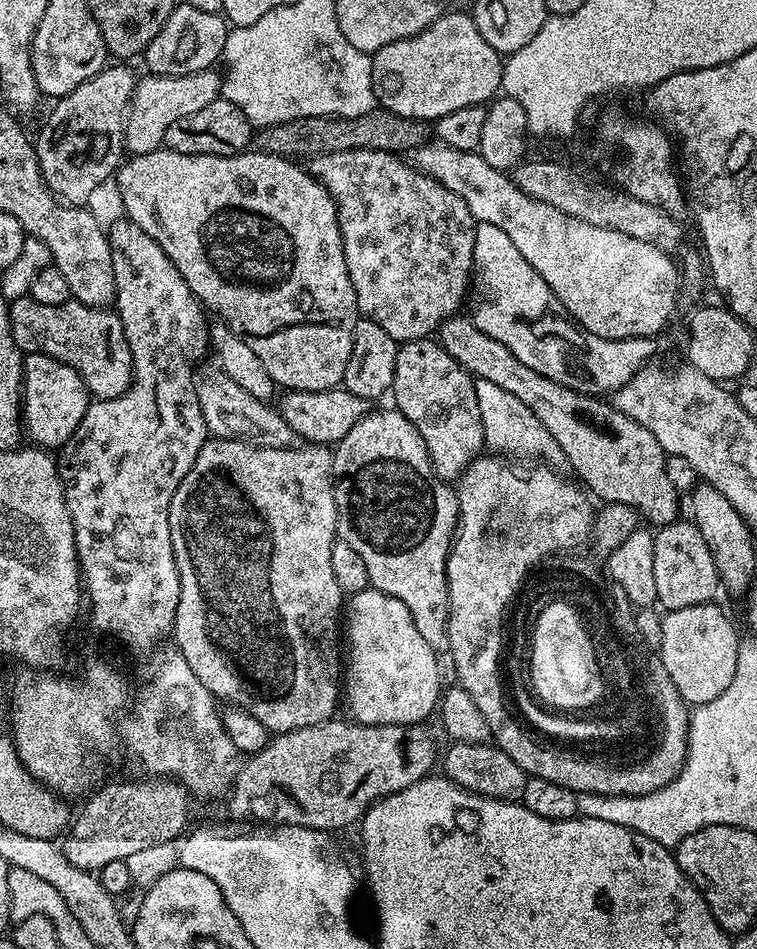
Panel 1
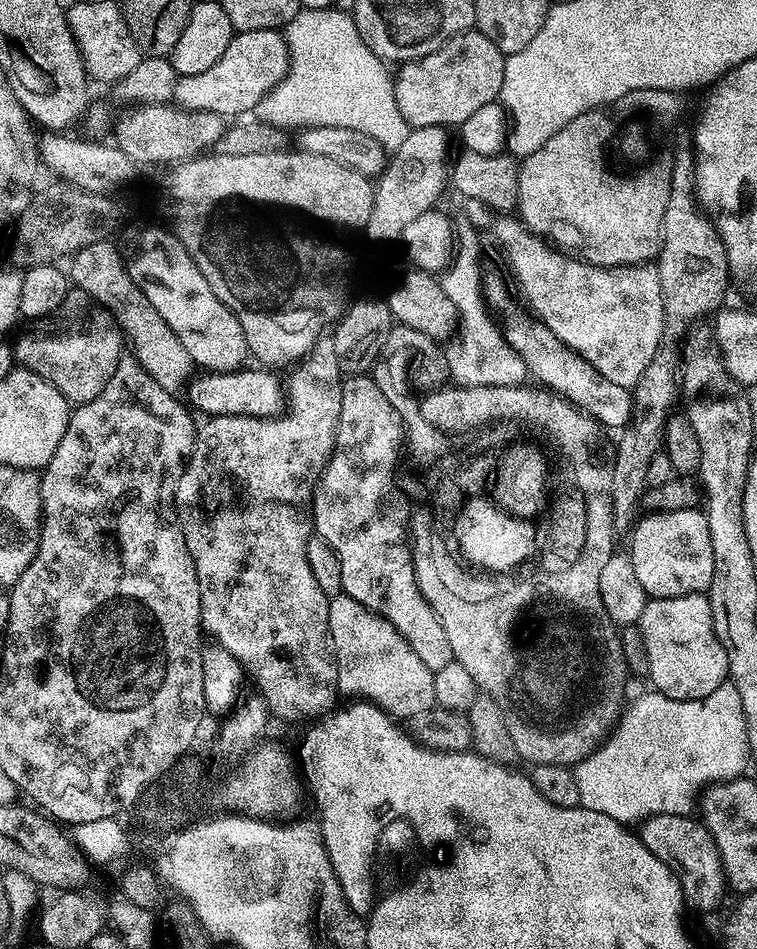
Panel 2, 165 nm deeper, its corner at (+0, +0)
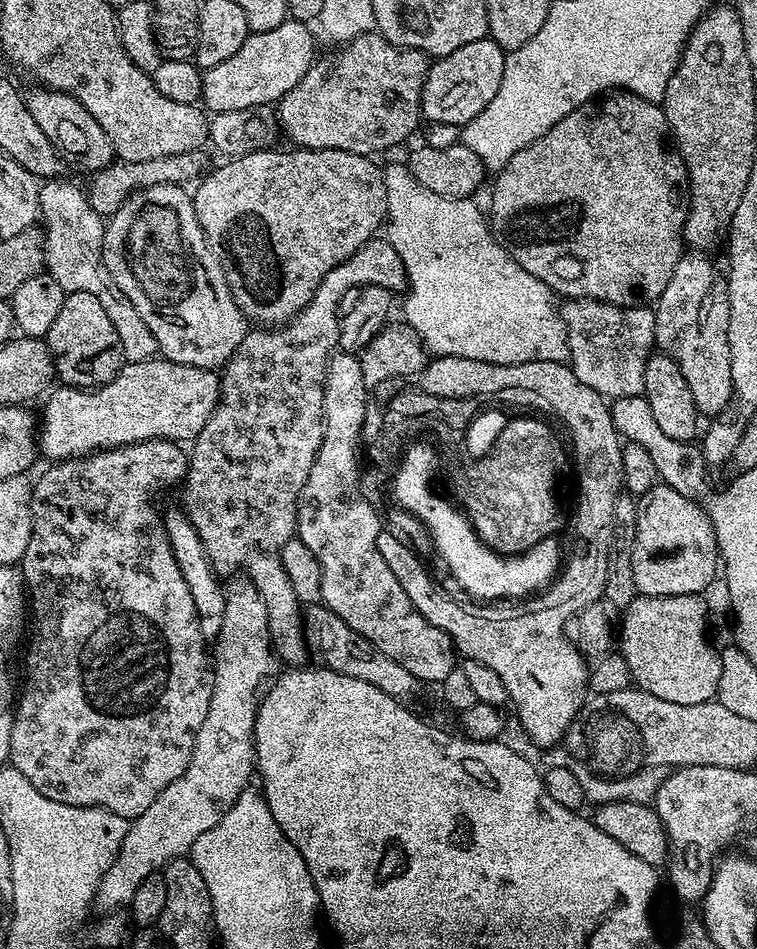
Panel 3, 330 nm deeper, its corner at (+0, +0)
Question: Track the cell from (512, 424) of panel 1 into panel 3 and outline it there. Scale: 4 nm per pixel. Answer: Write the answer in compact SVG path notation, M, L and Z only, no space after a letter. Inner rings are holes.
M391 162L383 165L384 181L386 182L386 202L388 203L388 214L386 217L386 238L398 250L398 258L406 266L406 291L404 296L404 316L403 323L411 326L418 334L418 338L423 342L425 349L433 357L453 356L454 358L474 358L478 362L494 362L495 364L517 364L518 362L534 362L535 360L549 360L558 362L559 360L568 360L568 335L564 319L560 317L560 308L554 299L554 293L551 288L534 274L526 274L518 262L506 251L504 245L492 235L492 229L489 221L480 213L480 208L475 203L475 199L455 200L446 198L442 194L434 194L430 190L417 186L416 179L412 177L409 165L407 163L393 164Z

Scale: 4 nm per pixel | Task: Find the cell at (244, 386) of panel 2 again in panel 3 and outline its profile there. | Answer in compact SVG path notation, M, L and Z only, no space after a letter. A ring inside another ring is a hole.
M163 358L125 363L120 373L100 388L58 388L43 401L44 420L42 416L38 424L38 448L43 459L45 456L48 462L87 456L105 448L123 448L125 444L135 444L138 440L191 442L200 433L202 426L206 426L220 400L220 377L213 369L175 364L173 360Z

